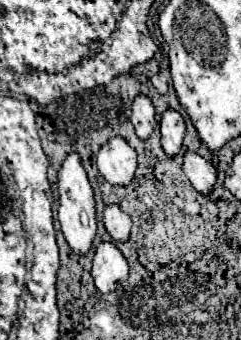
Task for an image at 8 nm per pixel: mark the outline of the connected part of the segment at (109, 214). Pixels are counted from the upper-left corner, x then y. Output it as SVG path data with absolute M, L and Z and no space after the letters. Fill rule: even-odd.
M109 204L103 210L103 222L107 232L111 234L113 240L123 242L129 238L131 232L131 216L127 212L123 212L117 204Z

